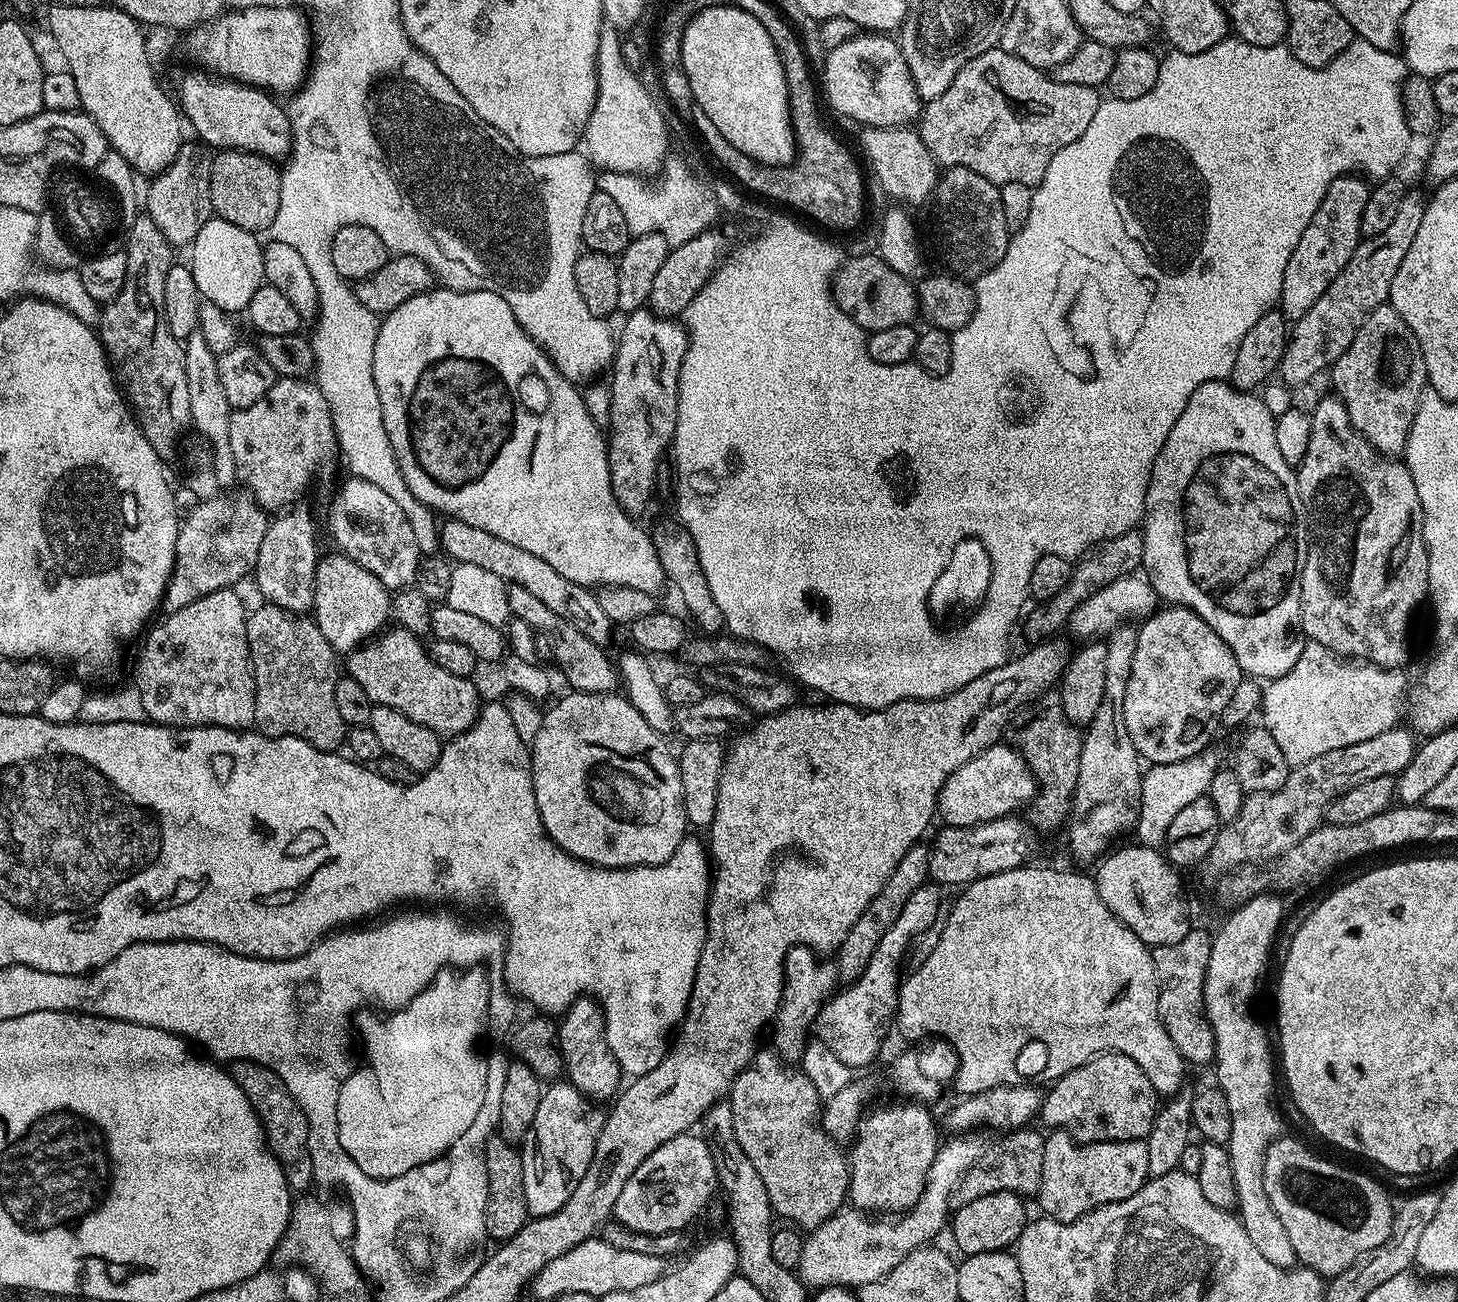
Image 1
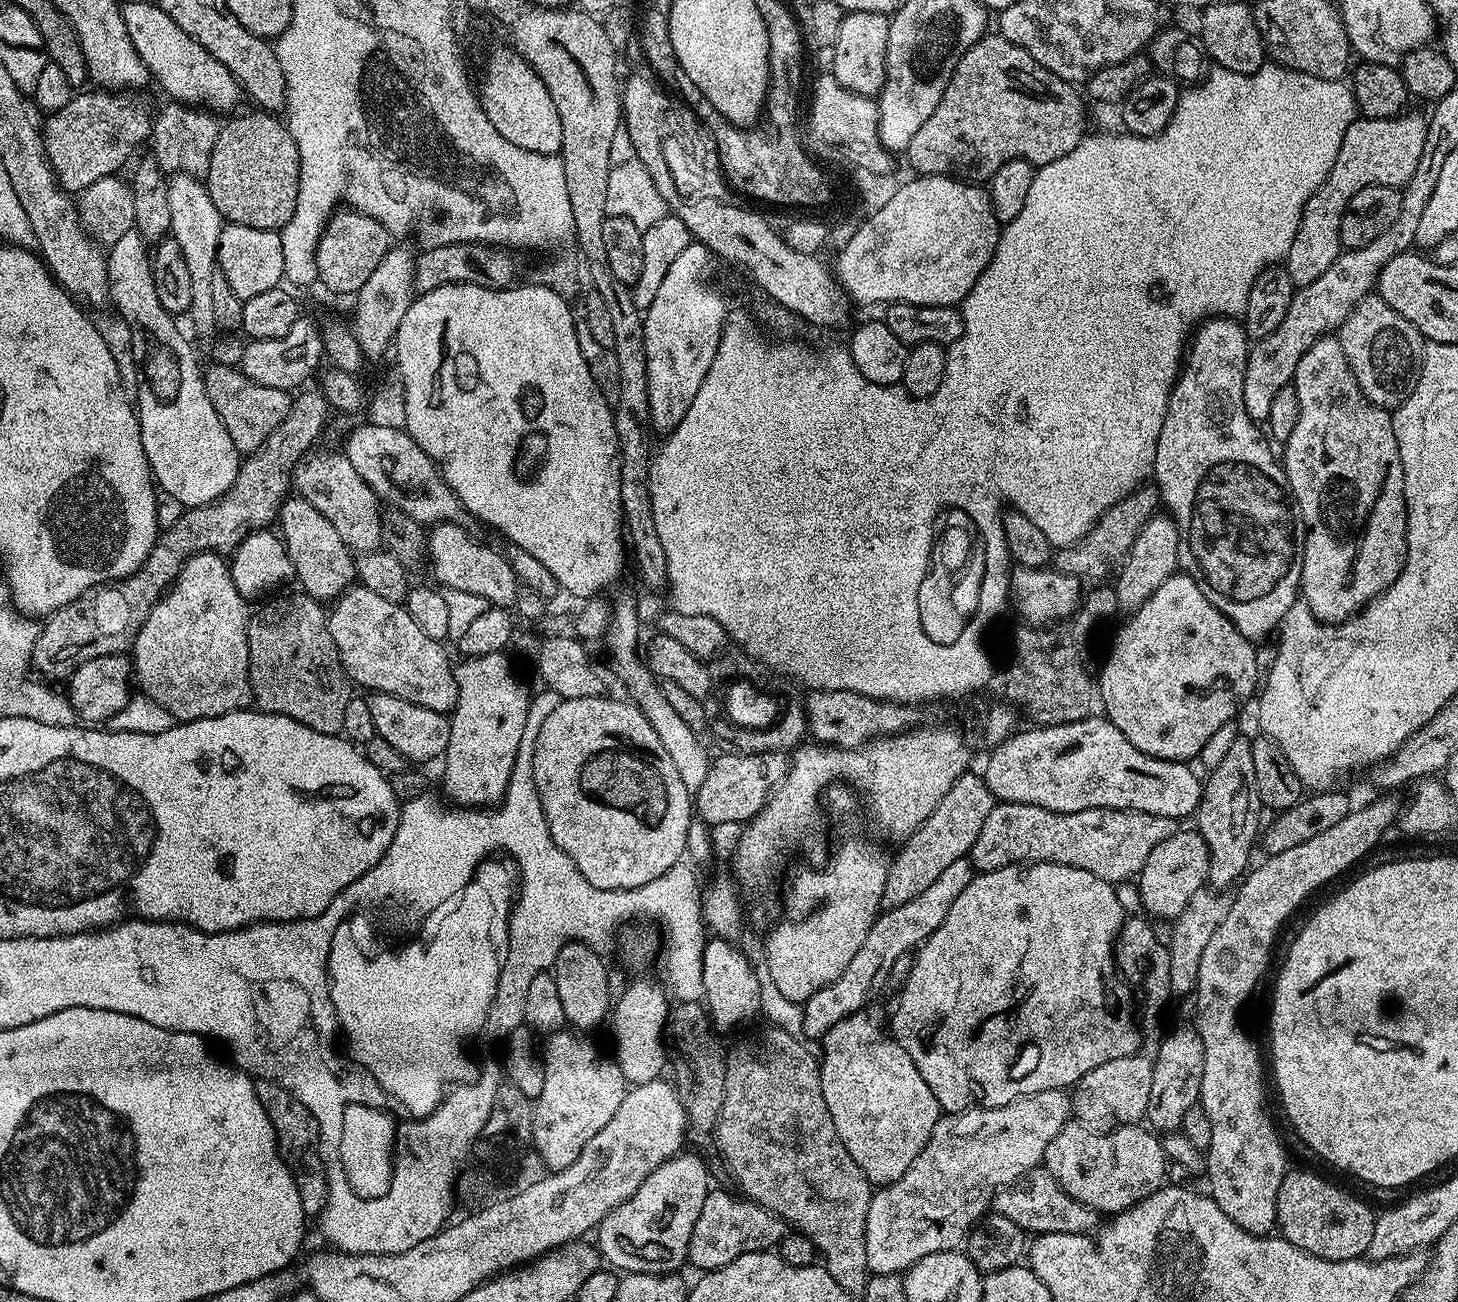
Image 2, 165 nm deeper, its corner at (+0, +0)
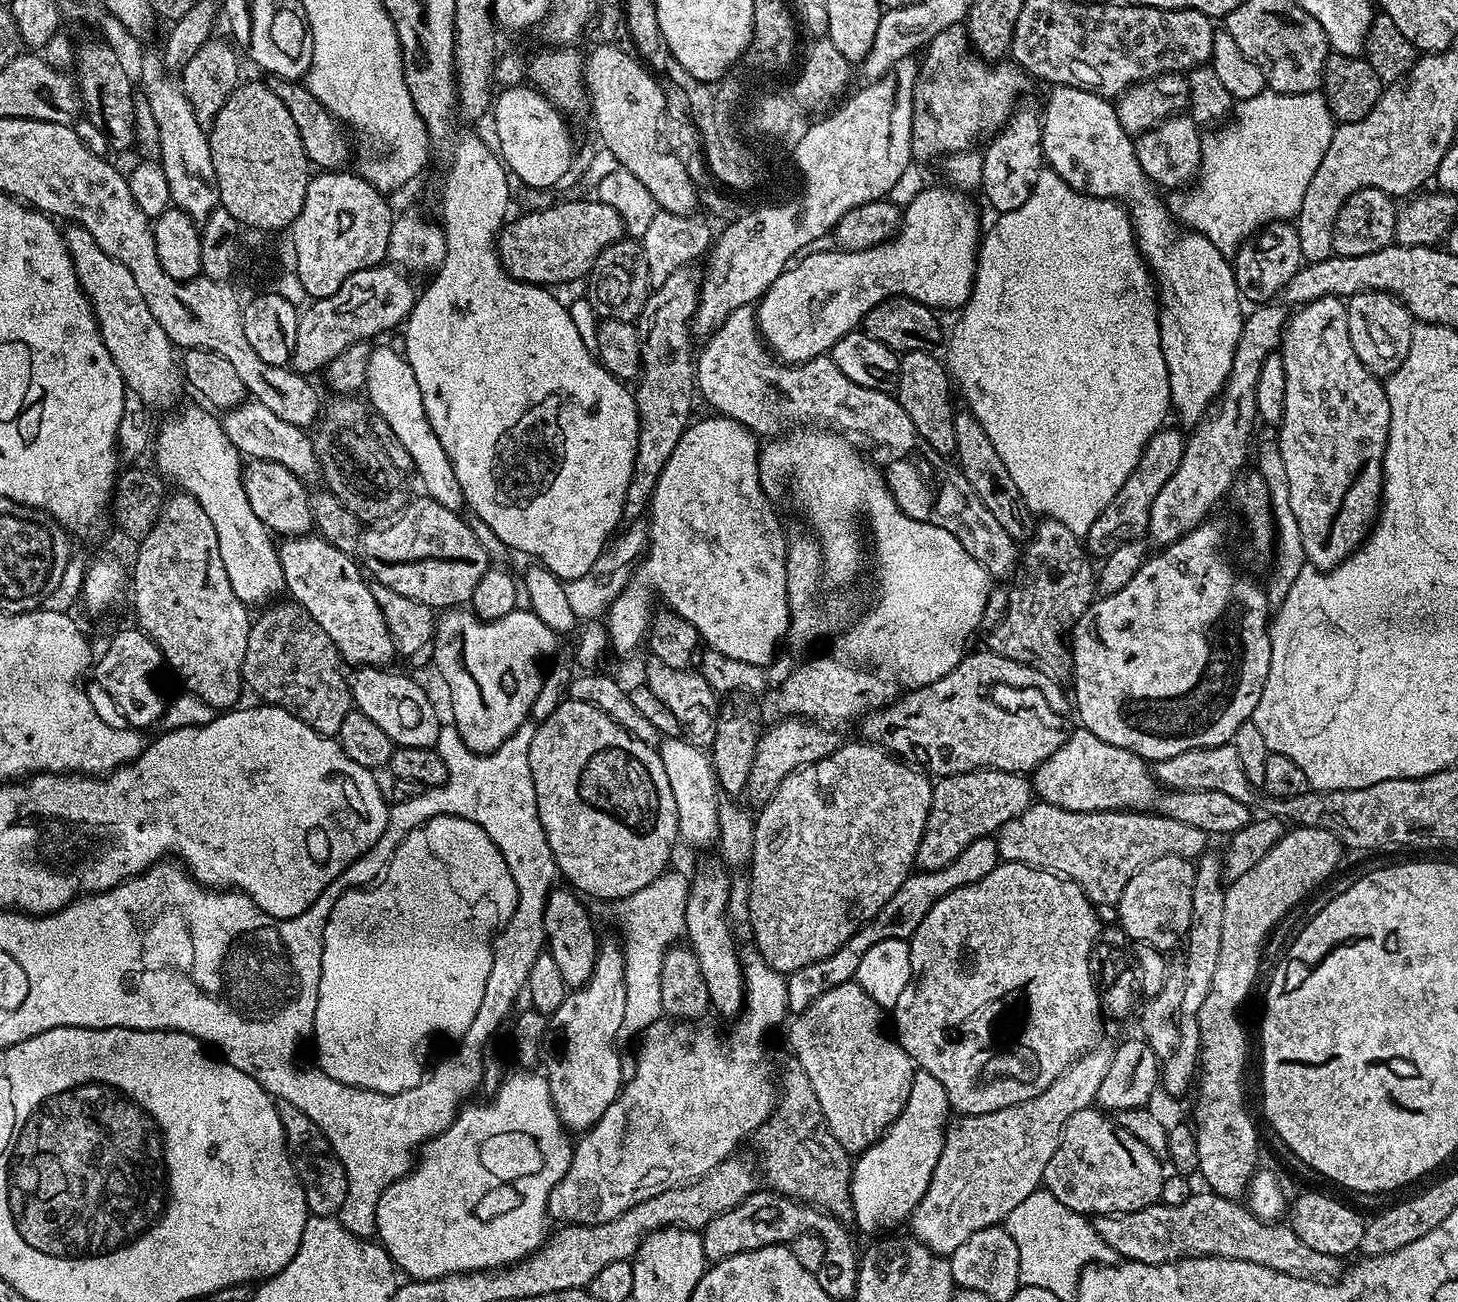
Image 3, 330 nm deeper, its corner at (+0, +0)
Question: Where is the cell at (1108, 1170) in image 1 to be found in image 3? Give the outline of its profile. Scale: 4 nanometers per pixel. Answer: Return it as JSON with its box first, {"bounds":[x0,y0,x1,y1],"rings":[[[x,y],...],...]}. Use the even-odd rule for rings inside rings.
{"bounds":[1042,1107,1166,1218],"rings":[[[1090,1107],[1078,1110],[1078,1114],[1074,1114],[1066,1122],[1064,1133],[1060,1135],[1060,1141],[1054,1150],[1054,1158],[1046,1162],[1042,1184],[1047,1192],[1058,1198],[1058,1202],[1062,1202],[1062,1206],[1070,1210],[1092,1218],[1111,1216],[1114,1212],[1133,1212],[1157,1203],[1166,1179],[1163,1167],[1165,1165],[1161,1157],[1142,1146],[1142,1142],[1138,1142],[1134,1134],[1126,1134],[1126,1130],[1122,1130],[1122,1126],[1118,1126],[1111,1115]]]}

